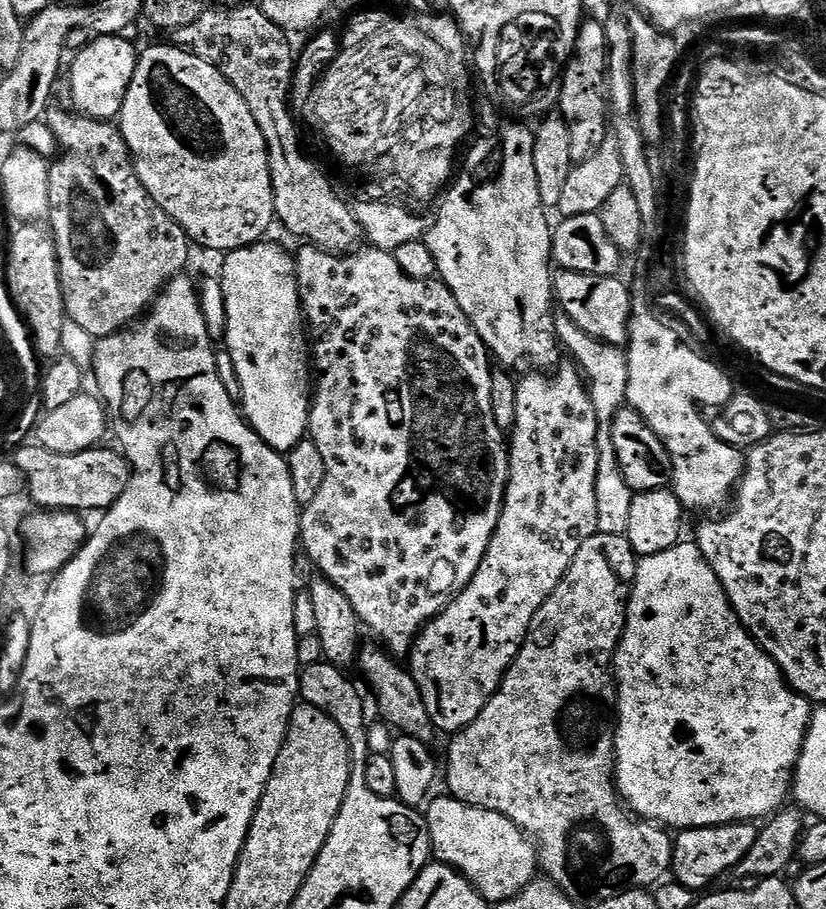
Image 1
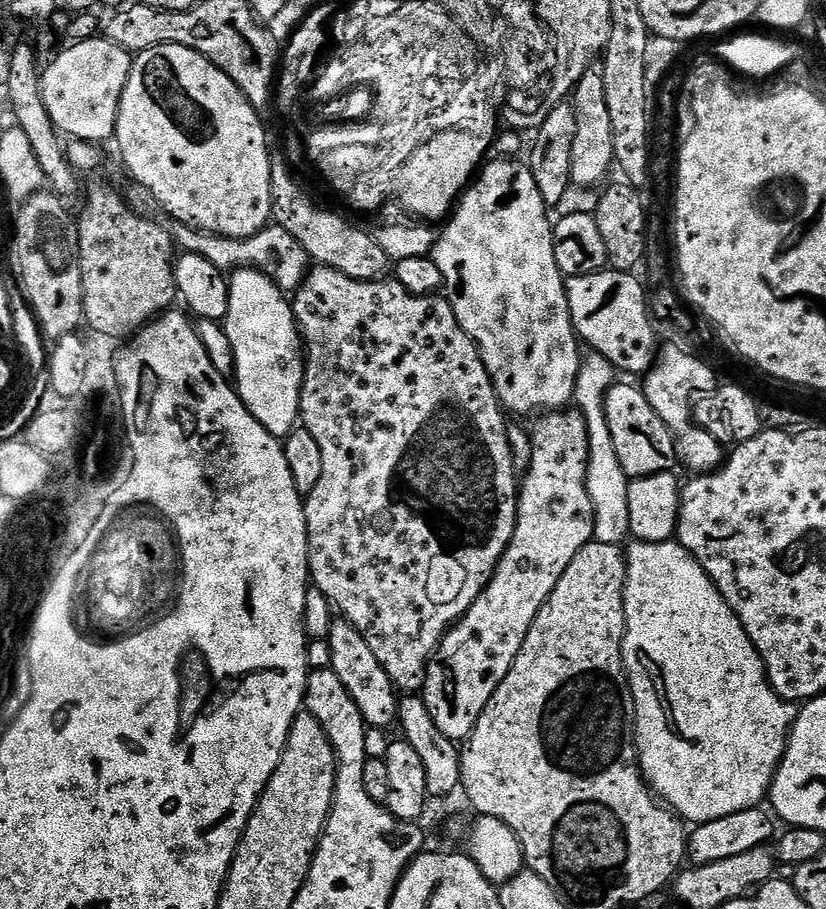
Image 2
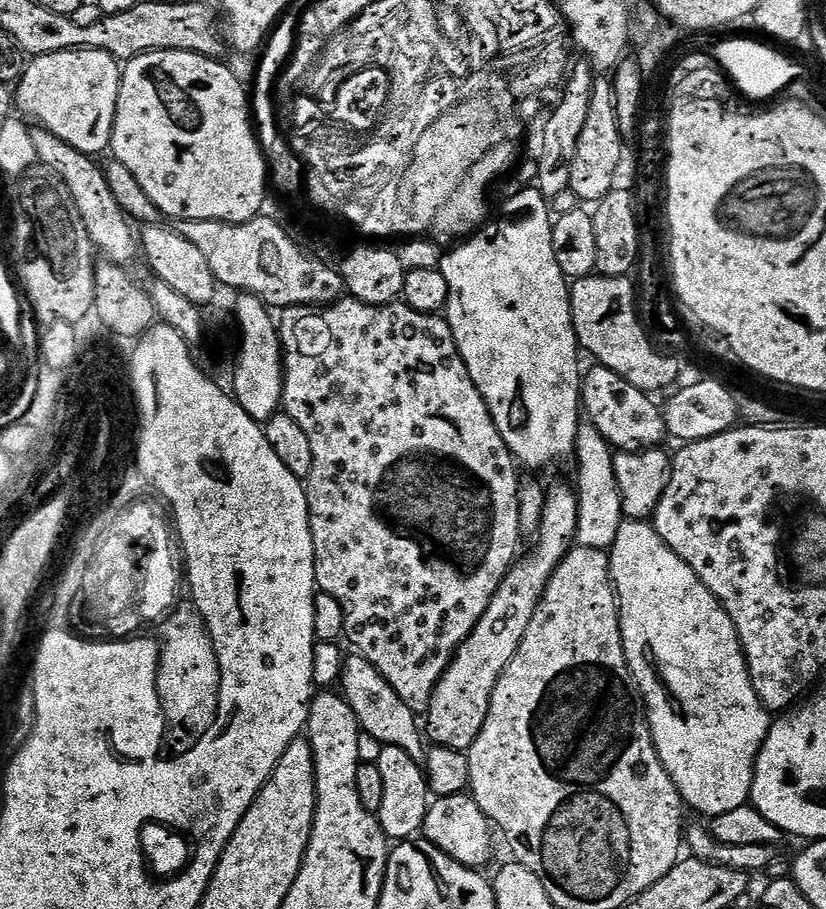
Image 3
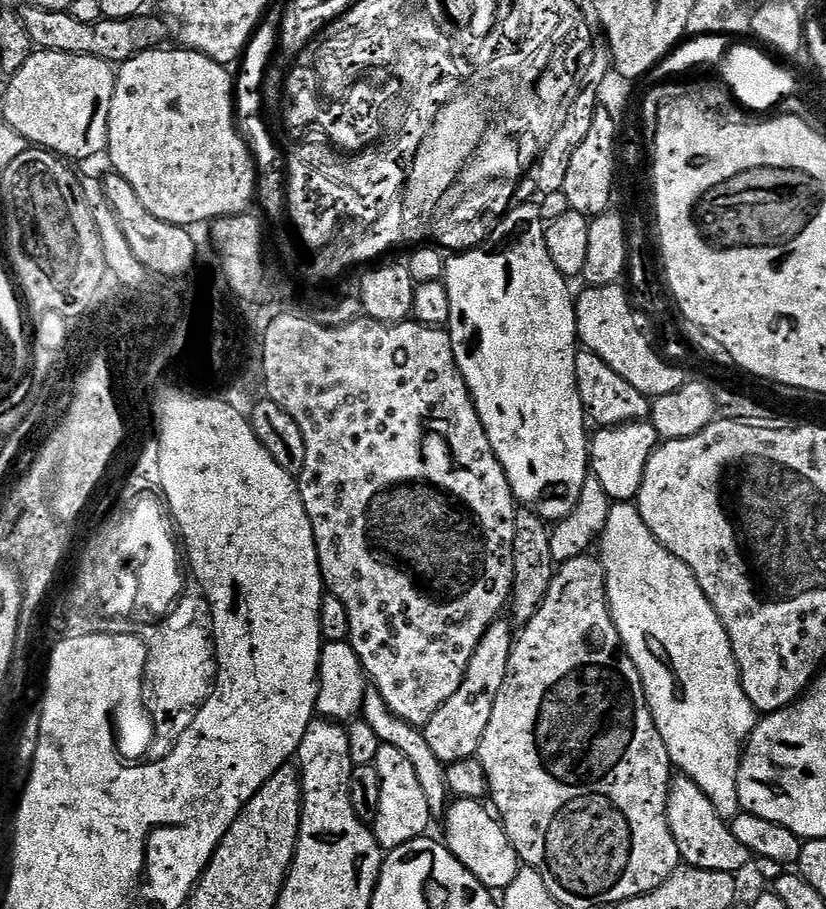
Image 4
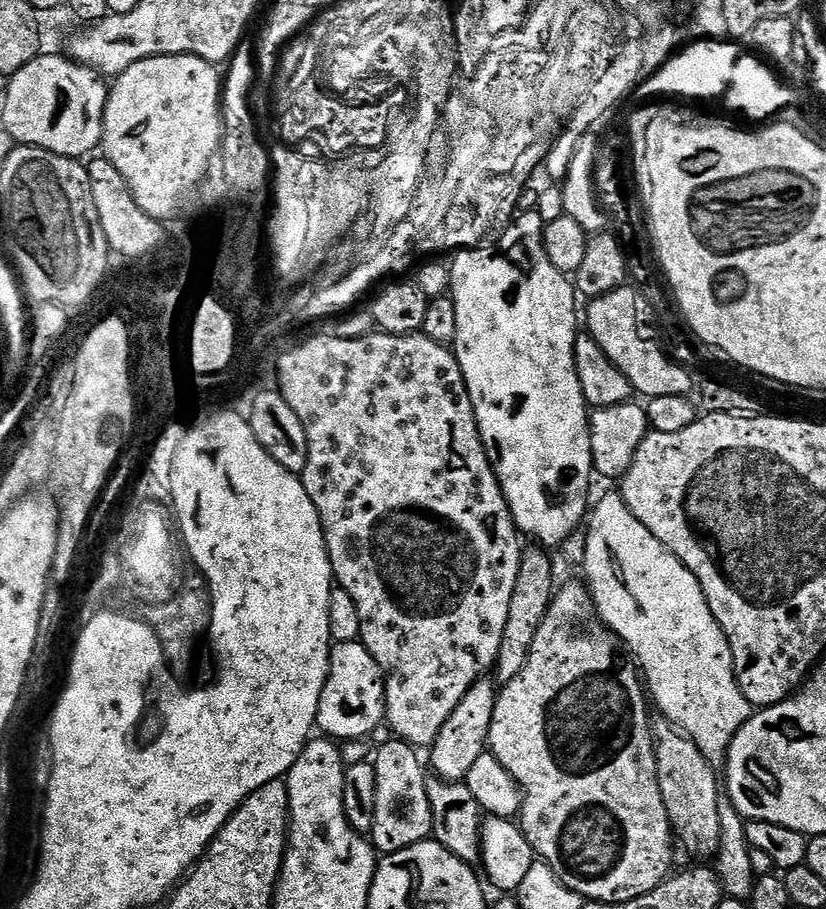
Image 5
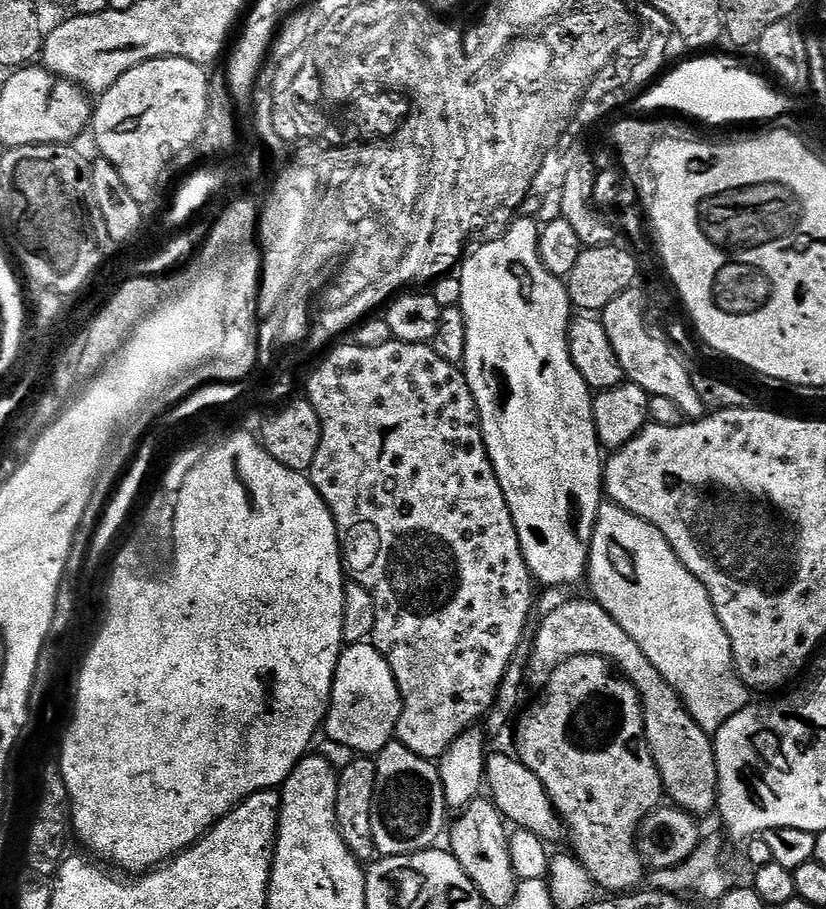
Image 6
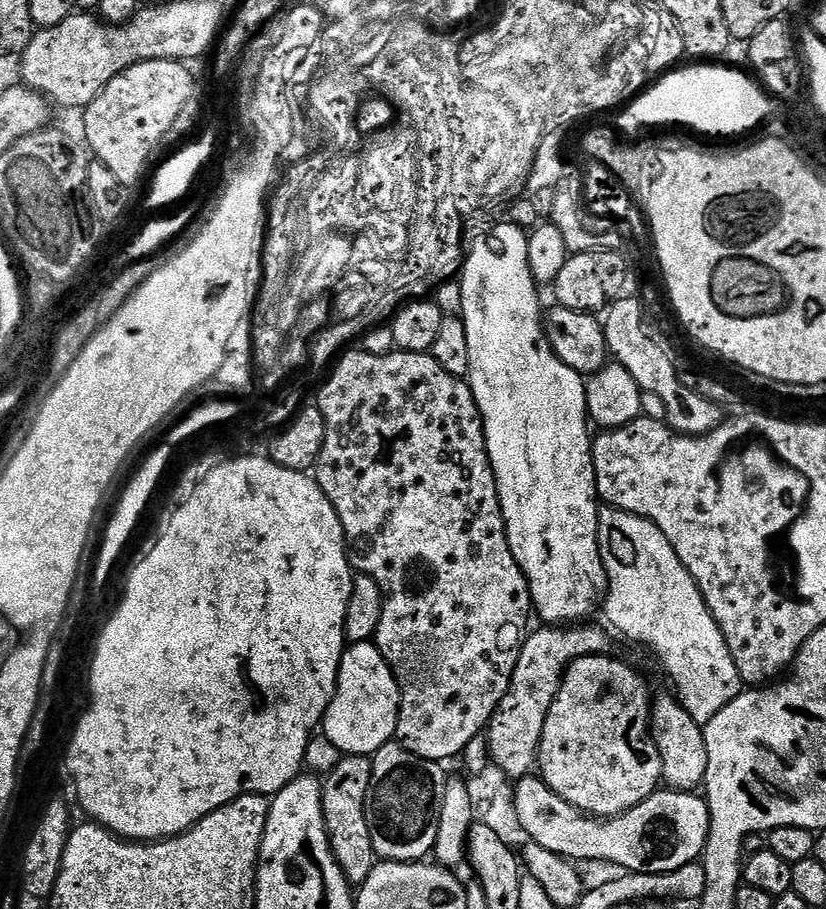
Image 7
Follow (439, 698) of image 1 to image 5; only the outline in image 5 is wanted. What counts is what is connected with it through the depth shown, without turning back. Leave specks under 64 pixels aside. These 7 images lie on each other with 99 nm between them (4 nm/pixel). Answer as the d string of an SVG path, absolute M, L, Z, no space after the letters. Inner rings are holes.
M481 678L466 692L466 698L454 706L454 714L446 718L446 726L442 726L438 738L430 746L430 768L435 775L453 782L467 781L474 762L478 762L480 755L488 748L490 722L494 718L497 695L497 685L491 679Z

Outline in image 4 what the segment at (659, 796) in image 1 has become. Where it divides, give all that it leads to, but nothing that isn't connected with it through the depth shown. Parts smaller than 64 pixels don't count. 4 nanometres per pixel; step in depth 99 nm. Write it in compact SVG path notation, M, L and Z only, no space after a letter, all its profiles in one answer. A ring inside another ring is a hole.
M613 503L606 518L604 534L598 541L599 548L598 559L604 565L608 591L608 609L620 635L620 643L642 678L652 711L652 723L658 726L662 742L666 742L668 756L673 765L683 775L689 776L710 802L714 802L721 816L731 818L738 811L740 757L749 736L756 729L758 713L750 698L746 698L746 690L742 690L730 638L694 574L656 541L635 503Z

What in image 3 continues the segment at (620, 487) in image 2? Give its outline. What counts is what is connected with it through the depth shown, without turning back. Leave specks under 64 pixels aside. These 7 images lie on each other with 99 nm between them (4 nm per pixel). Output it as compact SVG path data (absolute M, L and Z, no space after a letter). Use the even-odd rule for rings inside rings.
M581 423L576 431L576 451L574 461L580 469L576 472L576 484L580 501L578 502L578 530L575 543L581 548L611 549L618 538L618 532L626 522L622 510L622 498L612 461L614 449L602 438L602 434L592 424Z

